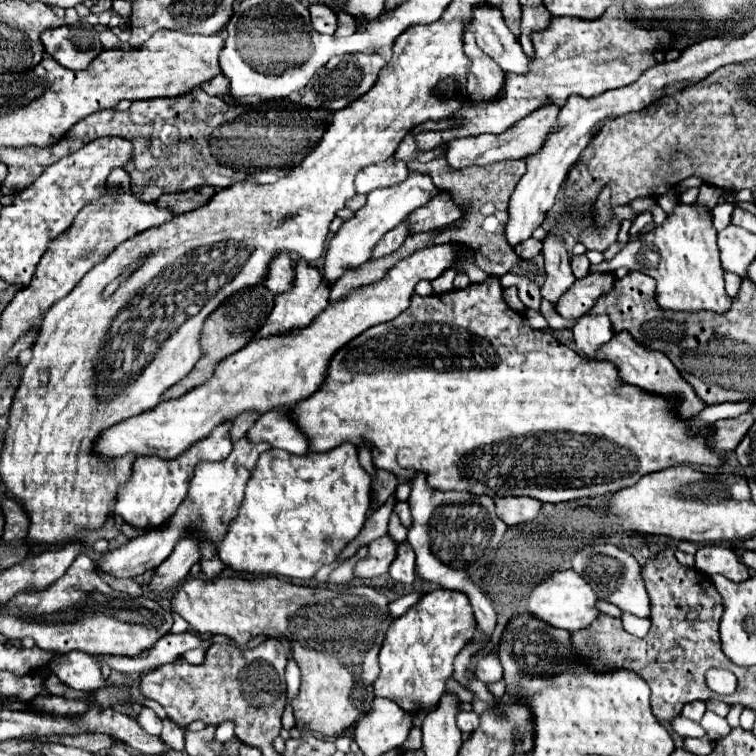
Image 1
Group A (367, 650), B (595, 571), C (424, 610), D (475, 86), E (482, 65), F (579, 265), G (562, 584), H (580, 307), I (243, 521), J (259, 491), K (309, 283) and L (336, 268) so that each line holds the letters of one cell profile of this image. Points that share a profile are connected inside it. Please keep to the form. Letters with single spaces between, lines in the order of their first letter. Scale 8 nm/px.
A
B
C
D E
F
G
H
I J
K
L

